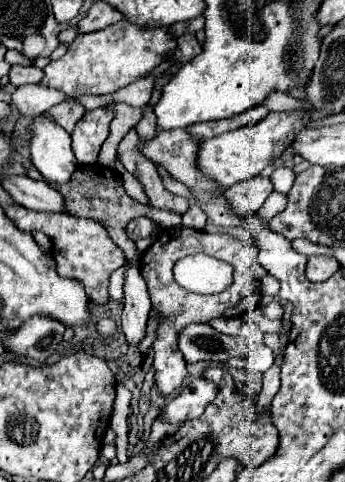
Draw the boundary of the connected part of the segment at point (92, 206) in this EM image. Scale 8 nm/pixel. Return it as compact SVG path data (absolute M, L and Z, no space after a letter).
M93 164L93 166L87 166L87 168L79 168L77 166L75 176L71 178L71 184L63 184L63 188L57 188L57 190L67 200L67 214L99 220L107 228L107 232L115 240L115 244L119 244L119 248L123 248L127 260L139 262L139 258L137 258L139 252L135 248L135 242L127 236L127 224L133 218L149 216L155 222L161 222L161 226L165 226L165 228L181 224L181 216L179 214L167 212L167 210L157 210L153 206L143 206L141 202L137 202L135 198L131 198L125 192L125 188L123 188L121 174L115 172L115 170L111 170L111 168L107 168L107 166L101 166L101 164Z

